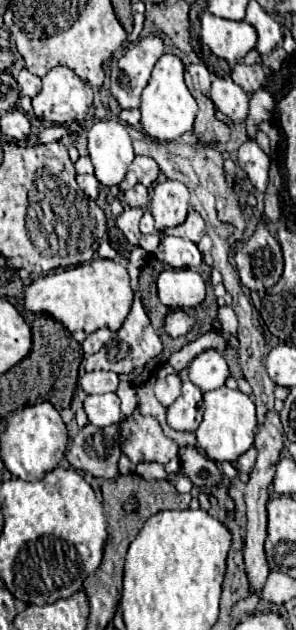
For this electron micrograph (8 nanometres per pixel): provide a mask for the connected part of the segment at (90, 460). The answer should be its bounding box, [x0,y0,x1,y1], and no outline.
[66,425,122,479]

